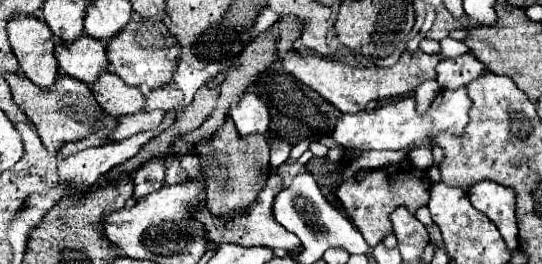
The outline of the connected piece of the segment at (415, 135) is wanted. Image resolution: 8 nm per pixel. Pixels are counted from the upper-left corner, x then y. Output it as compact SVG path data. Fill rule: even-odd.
M466 88L458 90L440 90L434 102L426 112L418 112L414 96L406 96L394 102L388 102L374 110L358 110L356 114L342 114L336 124L332 138L342 144L344 148L358 148L358 150L410 150L422 146L436 146L434 138L440 132L462 134L468 122L468 112L472 108L472 100L466 94Z

